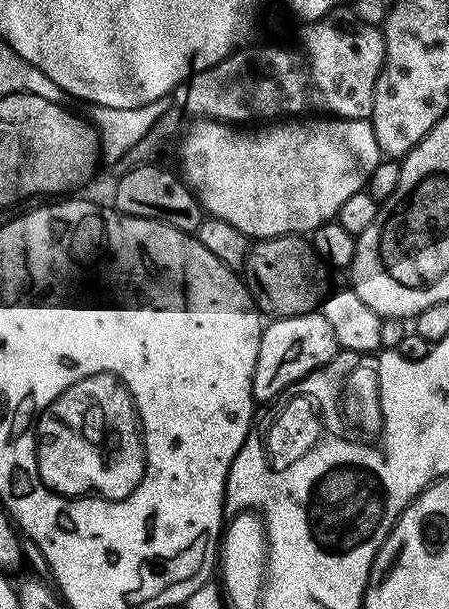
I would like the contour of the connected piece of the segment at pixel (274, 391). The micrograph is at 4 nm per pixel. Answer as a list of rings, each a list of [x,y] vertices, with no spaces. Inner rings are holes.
[[[321,312],[275,318],[267,321],[260,336],[260,352],[256,356],[256,368],[252,380],[254,401],[258,404],[269,404],[284,393],[289,386],[301,378],[307,378],[314,370],[329,366],[339,357],[340,347],[332,324],[324,320]]]

